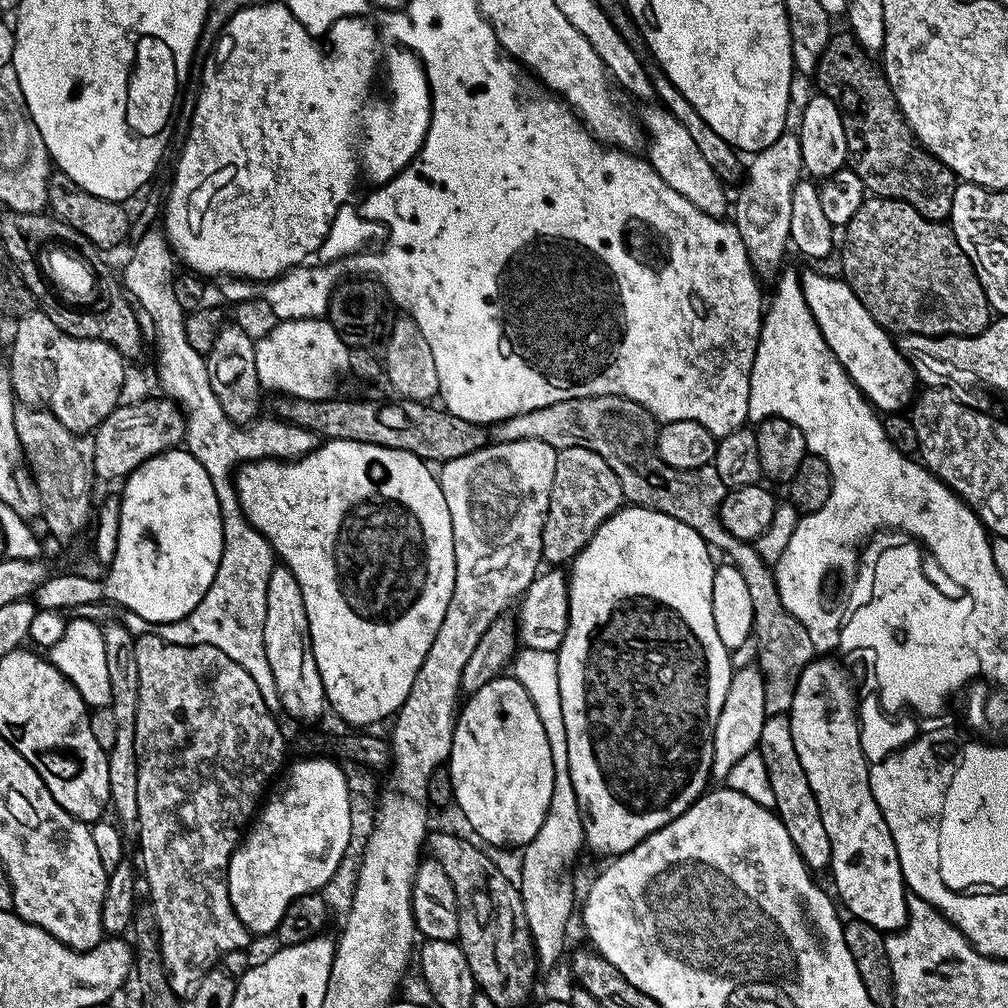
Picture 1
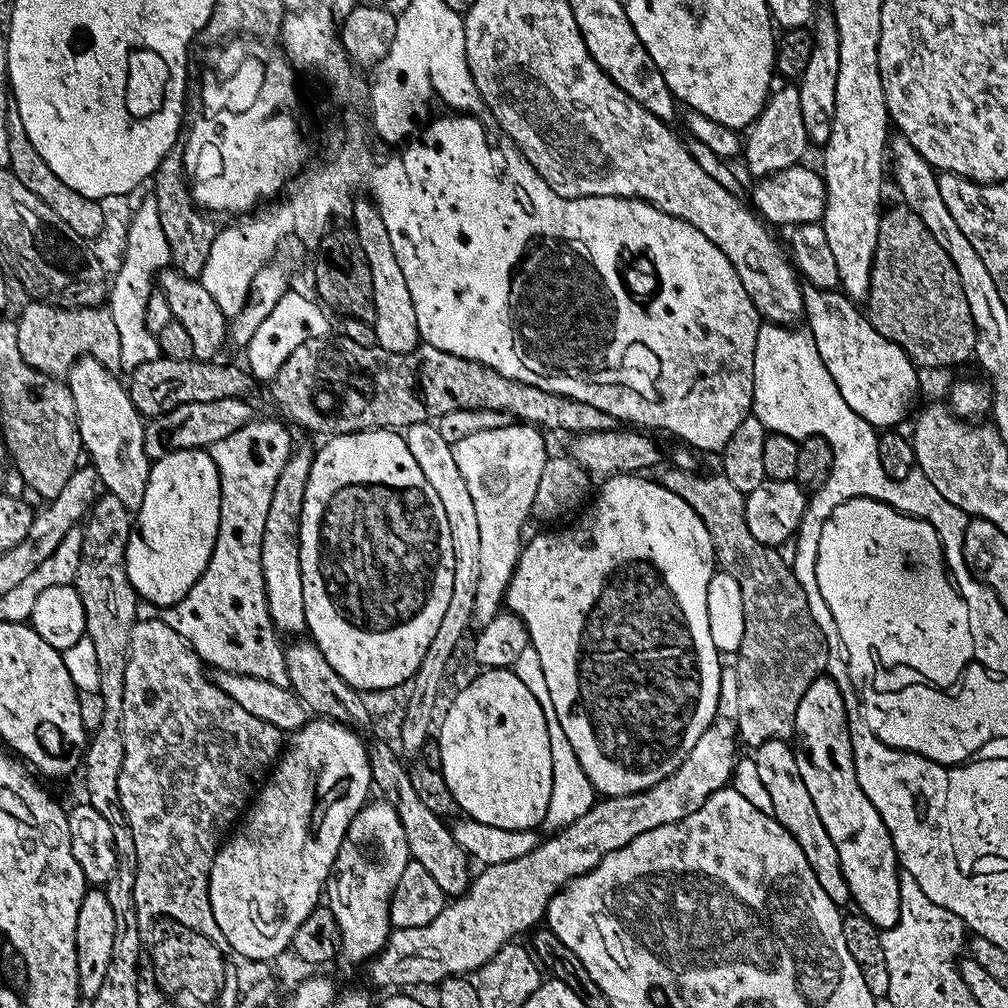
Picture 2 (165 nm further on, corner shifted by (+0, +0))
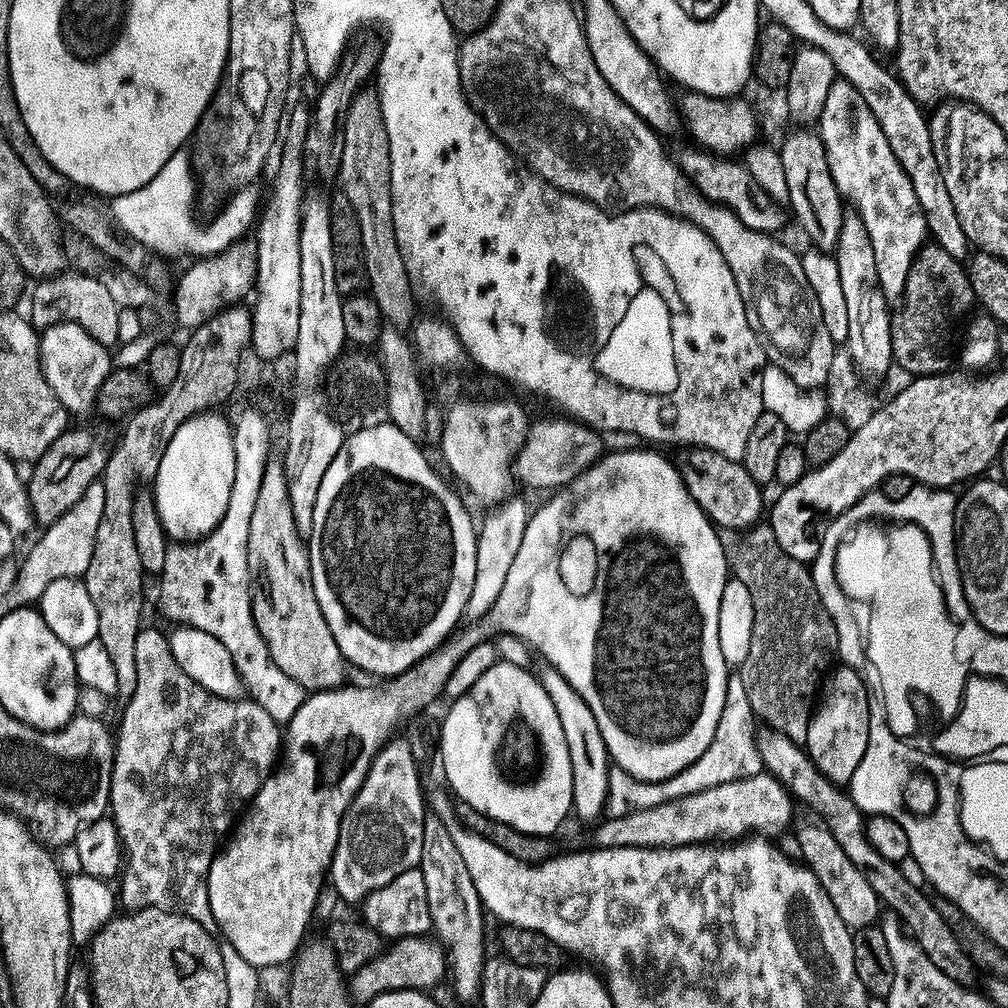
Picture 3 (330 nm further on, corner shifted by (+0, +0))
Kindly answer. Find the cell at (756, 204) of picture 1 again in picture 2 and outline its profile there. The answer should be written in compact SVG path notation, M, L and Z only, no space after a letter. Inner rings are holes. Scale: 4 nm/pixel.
M777 87L768 97L768 103L759 120L751 125L748 138L742 148L742 159L748 163L753 177L772 176L775 172L785 172L790 166L805 159L804 151L810 148L806 134L806 118L802 118L802 98L799 87Z

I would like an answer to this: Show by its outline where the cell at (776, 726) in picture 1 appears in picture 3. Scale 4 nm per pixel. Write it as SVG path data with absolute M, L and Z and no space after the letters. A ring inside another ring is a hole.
M820 822L813 823L802 825L796 832L796 844L804 855L803 863L816 875L834 910L838 910L838 918L842 918L849 929L869 927L881 915L882 905L879 898L874 894L870 882L866 882L864 872L858 870L858 866L854 866L854 862L850 862L846 854L842 854L842 846L834 842L828 827Z

